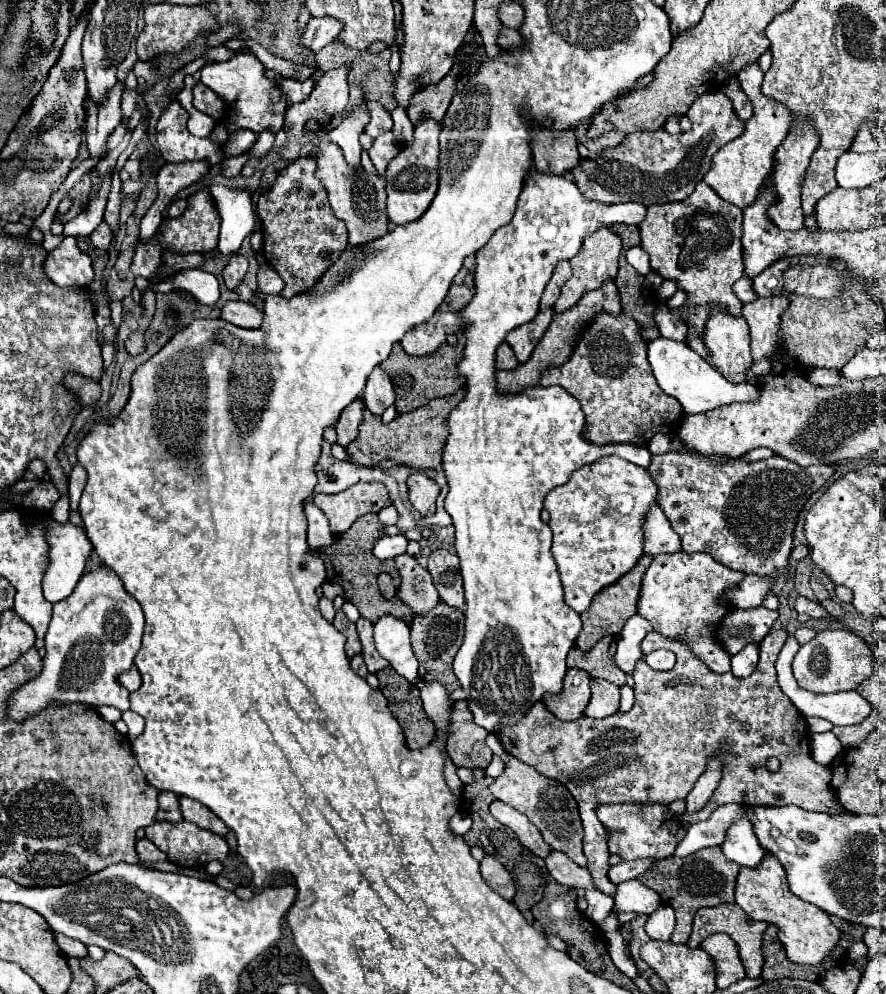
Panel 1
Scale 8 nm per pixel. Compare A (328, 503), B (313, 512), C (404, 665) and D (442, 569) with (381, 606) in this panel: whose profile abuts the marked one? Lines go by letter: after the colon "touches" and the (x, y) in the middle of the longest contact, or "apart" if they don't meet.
A: touches (354, 522)
B: touches (327, 545)
C: touches (392, 615)
D: apart

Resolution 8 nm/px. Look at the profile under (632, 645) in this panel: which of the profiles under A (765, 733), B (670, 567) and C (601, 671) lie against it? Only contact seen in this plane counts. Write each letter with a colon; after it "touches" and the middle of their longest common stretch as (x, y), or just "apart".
A: touches (640, 650)
B: touches (645, 619)
C: touches (614, 656)

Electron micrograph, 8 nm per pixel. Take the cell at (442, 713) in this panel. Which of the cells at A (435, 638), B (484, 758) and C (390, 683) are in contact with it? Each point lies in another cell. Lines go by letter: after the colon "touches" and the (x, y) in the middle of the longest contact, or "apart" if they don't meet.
A: touches (438, 683)
B: touches (448, 718)
C: touches (424, 709)

